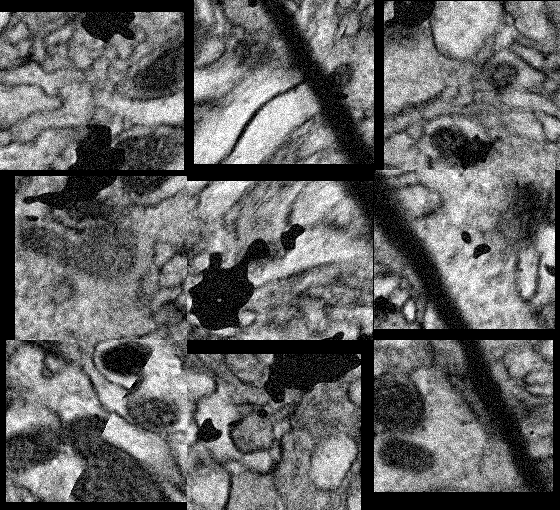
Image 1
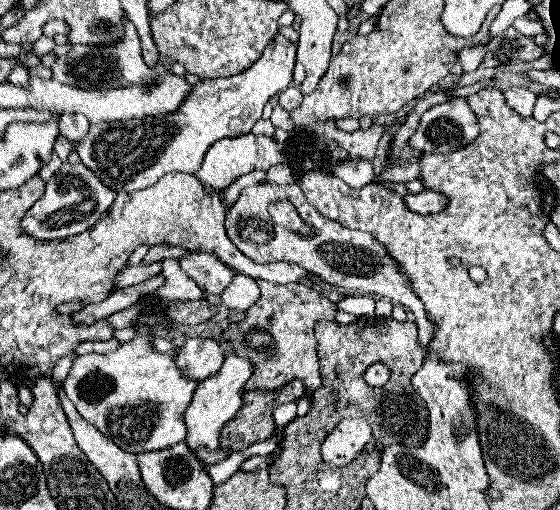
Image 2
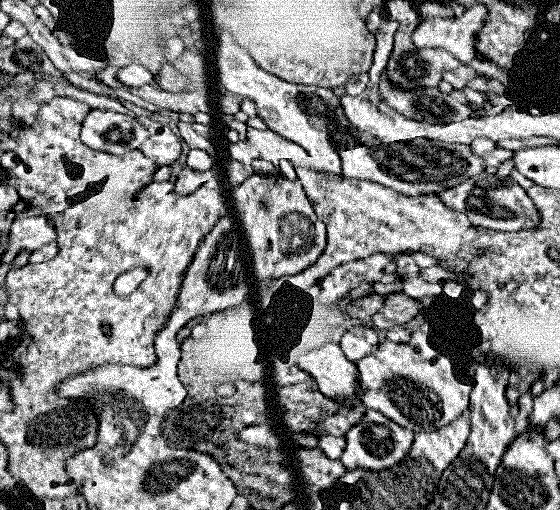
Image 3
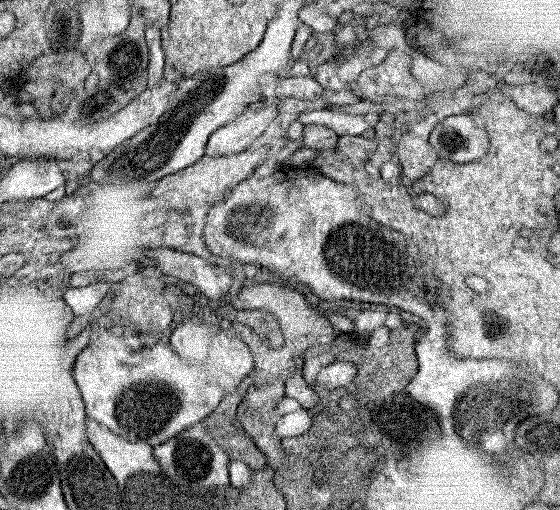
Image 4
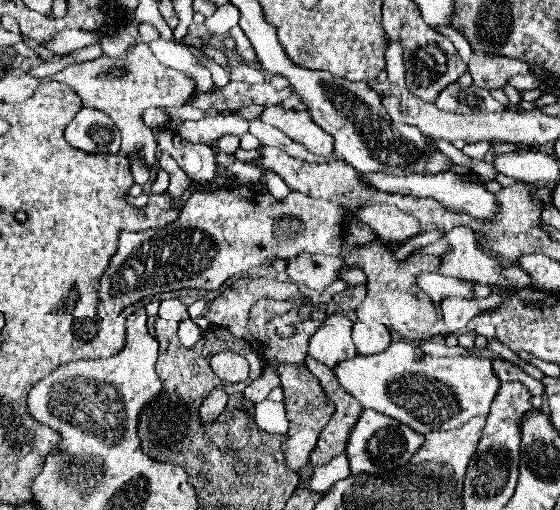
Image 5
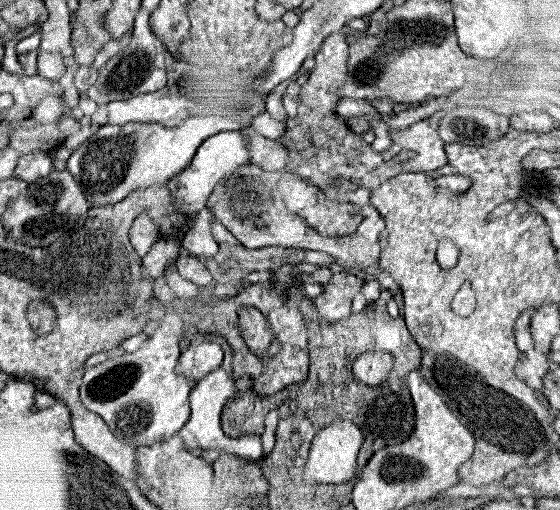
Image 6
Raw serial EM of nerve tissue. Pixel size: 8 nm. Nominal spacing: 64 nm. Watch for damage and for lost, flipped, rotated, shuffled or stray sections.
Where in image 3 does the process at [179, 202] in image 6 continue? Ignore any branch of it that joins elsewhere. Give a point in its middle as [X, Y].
[270, 149]

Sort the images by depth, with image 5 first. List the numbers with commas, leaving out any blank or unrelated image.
5, 4, 3, 2, 1, 6

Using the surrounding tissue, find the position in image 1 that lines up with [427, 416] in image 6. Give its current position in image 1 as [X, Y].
[434, 410]

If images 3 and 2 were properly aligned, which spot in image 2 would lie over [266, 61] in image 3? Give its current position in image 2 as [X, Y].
[250, 51]

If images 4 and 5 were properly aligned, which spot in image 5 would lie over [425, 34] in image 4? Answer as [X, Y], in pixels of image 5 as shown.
[120, 32]

